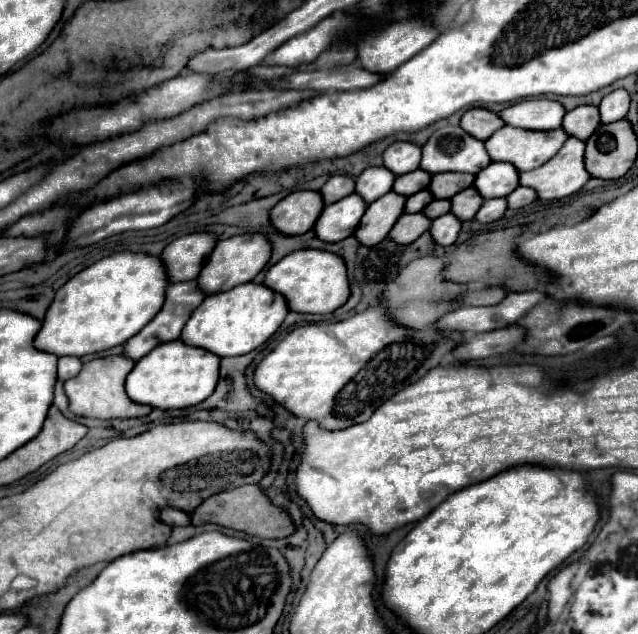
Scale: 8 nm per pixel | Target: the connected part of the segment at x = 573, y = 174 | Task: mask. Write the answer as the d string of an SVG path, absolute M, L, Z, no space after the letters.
M569 137L563 149L559 149L559 155L555 153L547 165L519 173L519 185L535 189L537 197L543 201L577 193L589 181L589 173L583 167L583 149L583 141Z

